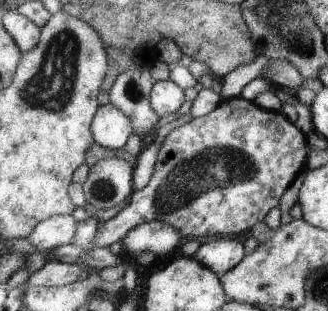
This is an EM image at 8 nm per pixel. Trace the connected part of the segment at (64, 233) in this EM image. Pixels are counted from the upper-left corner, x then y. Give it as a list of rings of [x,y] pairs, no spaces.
[[[73,214],[51,216],[43,220],[27,238],[38,250],[71,244],[76,237],[78,219]]]

